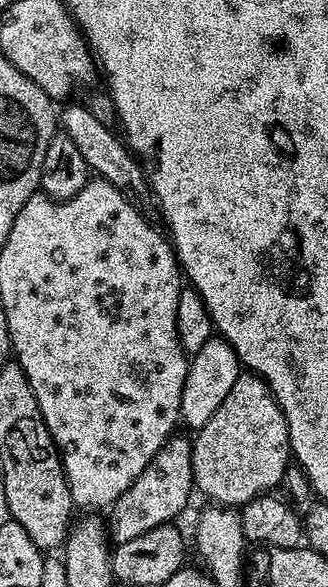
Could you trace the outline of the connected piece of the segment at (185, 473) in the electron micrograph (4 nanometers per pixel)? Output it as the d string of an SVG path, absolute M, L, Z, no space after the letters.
M172 435L157 452L144 472L111 505L106 517L109 539L117 545L132 541L140 534L155 529L156 526L171 523L188 504L190 494L194 492L193 443L189 437Z

